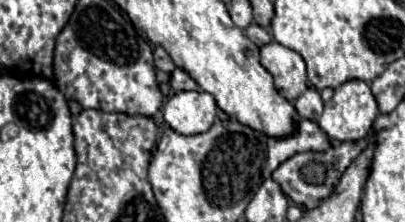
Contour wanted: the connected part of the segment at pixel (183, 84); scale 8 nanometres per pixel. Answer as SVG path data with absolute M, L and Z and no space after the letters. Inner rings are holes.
M175 69L171 73L171 87L177 91L187 91L187 89L199 89L199 85L193 81L193 77L189 77L189 73L185 73L183 69Z

